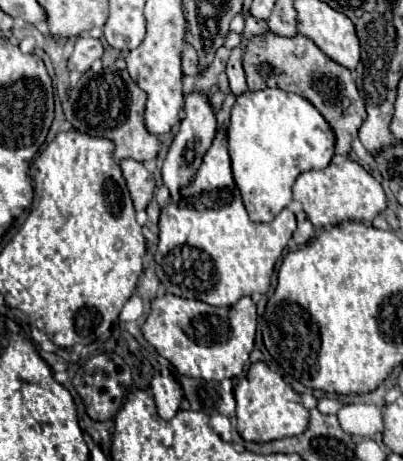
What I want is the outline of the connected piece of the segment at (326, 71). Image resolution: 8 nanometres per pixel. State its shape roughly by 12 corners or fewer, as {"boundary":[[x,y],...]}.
{"boundary":[[249,37],[249,91],[301,95],[347,155],[365,121],[349,69],[309,37]]}

